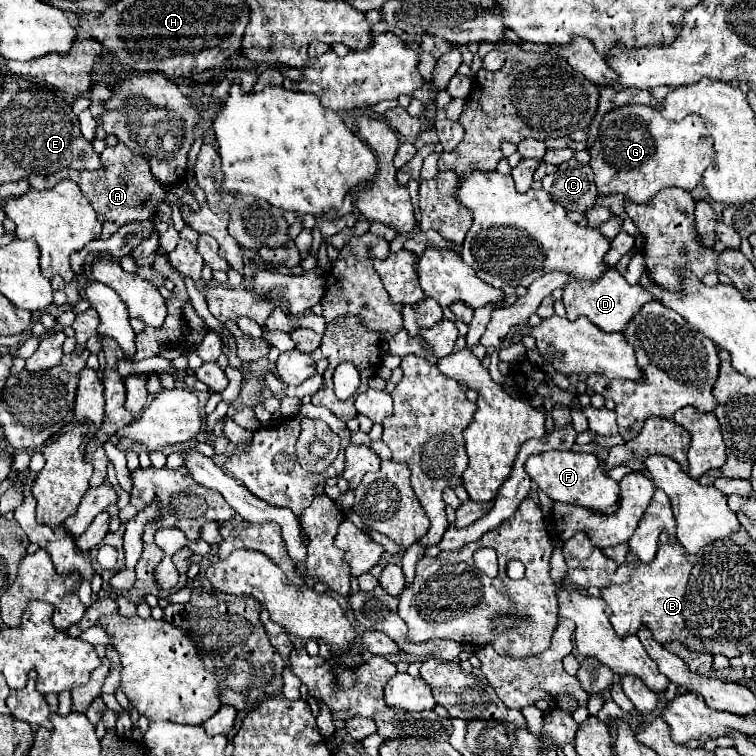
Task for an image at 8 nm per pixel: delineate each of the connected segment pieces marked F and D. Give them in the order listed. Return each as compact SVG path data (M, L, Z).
M546 451L544 455L530 455L526 461L526 473L544 493L548 493L552 501L584 505L600 513L614 513L618 509L620 501L618 483L612 477L604 475L600 461L590 453Z
M609 268L598 282L591 283L572 279L564 287L562 301L566 305L566 313L568 313L566 317L570 321L574 321L576 317L584 315L584 317L590 319L590 323L594 323L602 331L624 331L626 323L634 317L634 313L644 303L652 301L652 295L648 295L644 291L644 287L640 287L640 285L628 285L626 279L615 268Z

